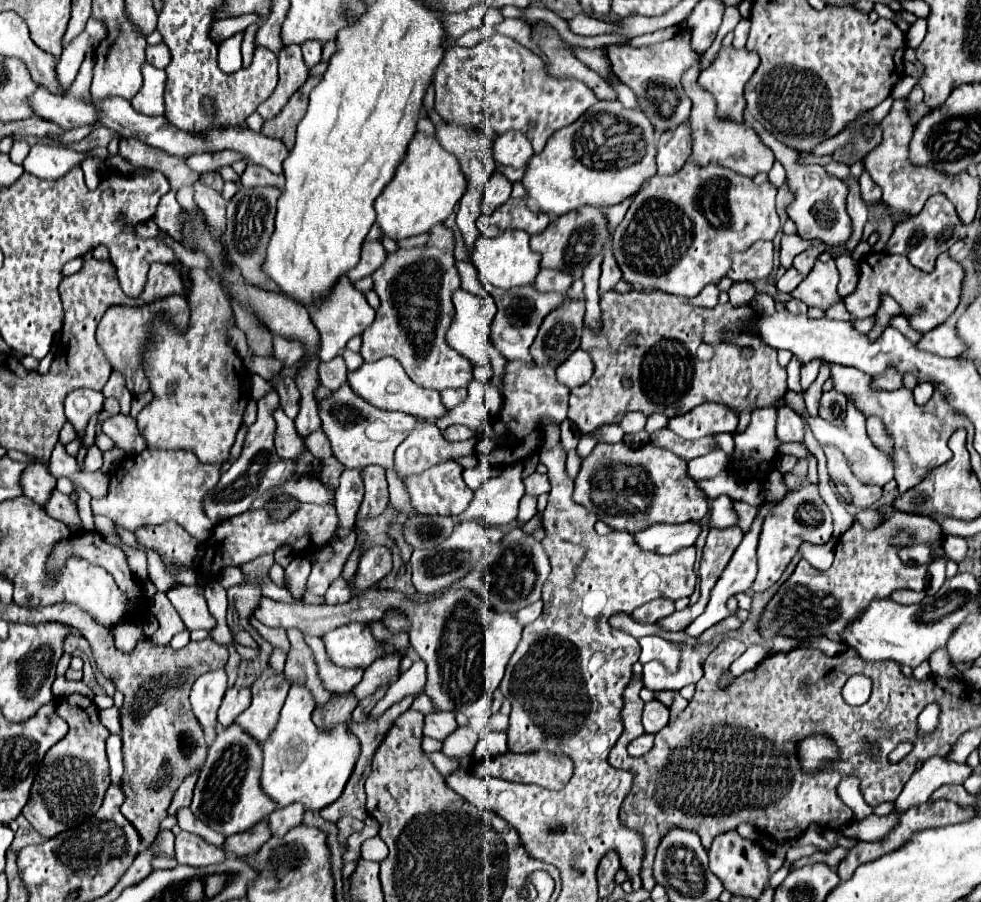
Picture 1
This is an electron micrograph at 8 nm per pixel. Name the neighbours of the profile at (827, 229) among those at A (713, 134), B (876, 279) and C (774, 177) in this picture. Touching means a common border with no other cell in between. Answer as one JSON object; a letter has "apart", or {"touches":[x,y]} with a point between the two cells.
{"A":{"touches":[761,140]},"B":"apart","C":{"touches":[783,169]}}

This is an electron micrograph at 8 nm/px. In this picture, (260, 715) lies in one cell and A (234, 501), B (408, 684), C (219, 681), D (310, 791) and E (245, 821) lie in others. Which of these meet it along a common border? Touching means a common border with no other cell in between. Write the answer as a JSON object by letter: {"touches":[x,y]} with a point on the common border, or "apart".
{"A":"apart","B":"apart","C":"apart","D":{"touches":[278,715]},"E":{"touches":[248,733]}}

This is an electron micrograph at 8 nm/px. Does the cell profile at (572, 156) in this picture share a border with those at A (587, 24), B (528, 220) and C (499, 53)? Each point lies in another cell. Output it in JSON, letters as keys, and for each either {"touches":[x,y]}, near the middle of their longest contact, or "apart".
{"A":"apart","B":{"touches":[541,211]},"C":{"touches":[565,126]}}

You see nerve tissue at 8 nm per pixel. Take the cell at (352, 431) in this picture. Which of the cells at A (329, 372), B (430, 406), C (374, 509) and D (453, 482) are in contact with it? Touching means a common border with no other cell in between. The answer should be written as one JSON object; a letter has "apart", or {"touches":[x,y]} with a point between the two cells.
{"A":{"touches":[339,386]},"B":{"touches":[375,405]},"C":{"touches":[385,477]},"D":{"touches":[408,495]}}

